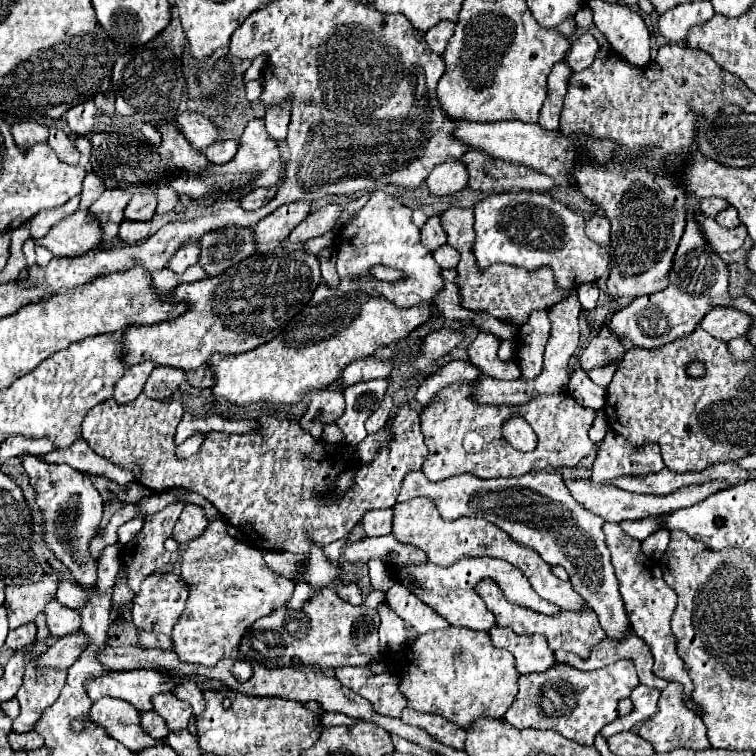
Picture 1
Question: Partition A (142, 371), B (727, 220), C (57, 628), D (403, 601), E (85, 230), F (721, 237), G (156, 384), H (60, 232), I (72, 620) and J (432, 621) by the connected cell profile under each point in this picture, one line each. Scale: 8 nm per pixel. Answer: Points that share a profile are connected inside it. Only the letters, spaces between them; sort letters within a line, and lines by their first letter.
A
B
C I
D J
E H
F
G

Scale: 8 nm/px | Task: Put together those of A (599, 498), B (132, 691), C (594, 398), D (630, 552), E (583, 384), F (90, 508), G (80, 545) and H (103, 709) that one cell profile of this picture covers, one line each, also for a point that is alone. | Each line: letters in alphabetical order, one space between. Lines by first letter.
A
B
C E
D
F G
H

